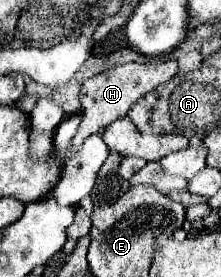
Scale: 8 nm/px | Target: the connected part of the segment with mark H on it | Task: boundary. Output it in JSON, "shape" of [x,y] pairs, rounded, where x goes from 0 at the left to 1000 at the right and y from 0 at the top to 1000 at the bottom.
{"shape":[[[674,220],[674,227],[566,227],[520,249],[466,256],[412,285],[394,285],[367,314],[367,379],[376,379],[376,437],[357,451],[348,487],[330,495],[330,531],[357,531],[394,487],[439,480],[484,458],[520,430],[575,415],[575,401],[665,336],[701,329],[719,307],[756,300],[801,264],[801,220]]]}

